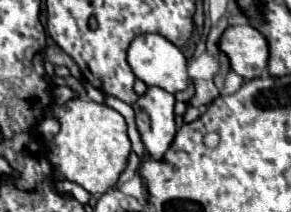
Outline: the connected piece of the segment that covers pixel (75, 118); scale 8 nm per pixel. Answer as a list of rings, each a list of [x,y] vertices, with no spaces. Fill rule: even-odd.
[[[75,97],[75,99],[67,101],[65,105],[53,105],[53,109],[49,111],[49,117],[57,119],[59,125],[61,125],[59,133],[55,135],[55,139],[47,147],[47,157],[49,157],[51,165],[65,179],[79,183],[89,193],[105,193],[109,187],[115,187],[119,173],[125,169],[127,157],[131,153],[131,143],[129,143],[129,137],[127,137],[125,119],[113,107],[107,107],[105,103],[95,103],[95,101],[85,99],[85,97]]]

